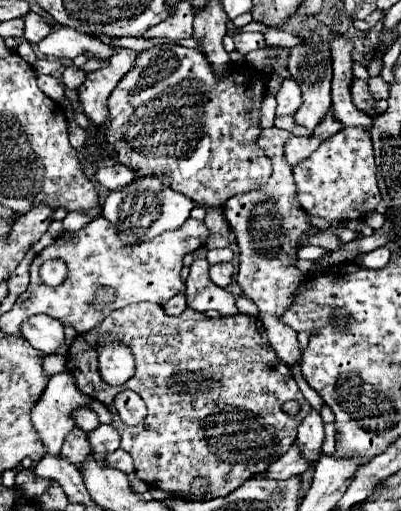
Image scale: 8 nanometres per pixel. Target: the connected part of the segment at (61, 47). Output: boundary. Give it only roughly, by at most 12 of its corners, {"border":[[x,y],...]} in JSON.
{"border":[[61,27],[37,49],[43,55],[107,61],[111,47]]}

